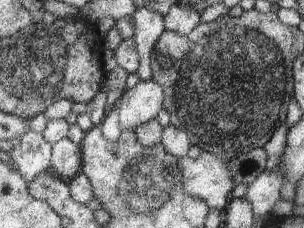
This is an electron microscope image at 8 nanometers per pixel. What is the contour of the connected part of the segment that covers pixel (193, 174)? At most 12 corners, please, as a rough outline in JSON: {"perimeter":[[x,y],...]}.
{"perimeter":[[203,151],[182,157],[183,188],[225,209],[236,185],[229,164]]}

